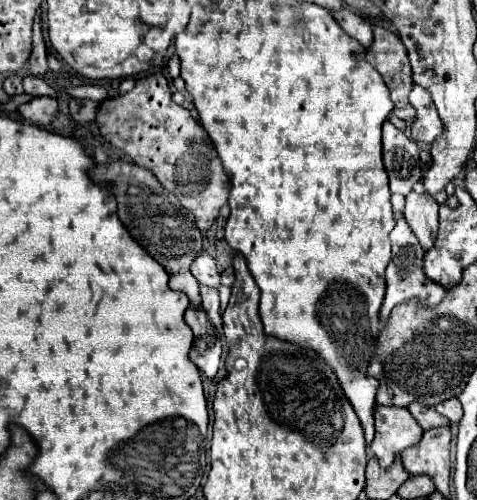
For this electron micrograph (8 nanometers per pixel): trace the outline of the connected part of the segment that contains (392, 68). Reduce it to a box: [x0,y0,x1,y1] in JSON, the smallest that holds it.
[366,27,416,123]

